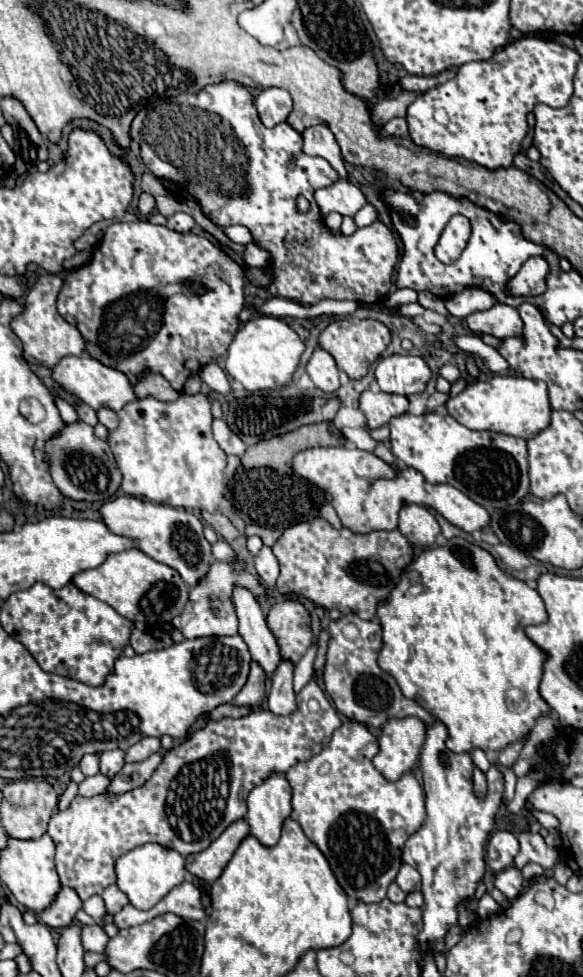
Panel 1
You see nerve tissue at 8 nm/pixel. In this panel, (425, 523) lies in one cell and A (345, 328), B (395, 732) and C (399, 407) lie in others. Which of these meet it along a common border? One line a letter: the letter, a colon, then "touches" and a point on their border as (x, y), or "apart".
A: apart
B: apart
C: apart

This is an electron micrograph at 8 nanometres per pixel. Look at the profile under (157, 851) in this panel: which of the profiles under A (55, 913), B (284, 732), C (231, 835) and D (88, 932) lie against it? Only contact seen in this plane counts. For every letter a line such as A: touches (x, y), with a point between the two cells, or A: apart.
A: apart
B: touches (144, 844)
C: touches (185, 867)
D: apart

